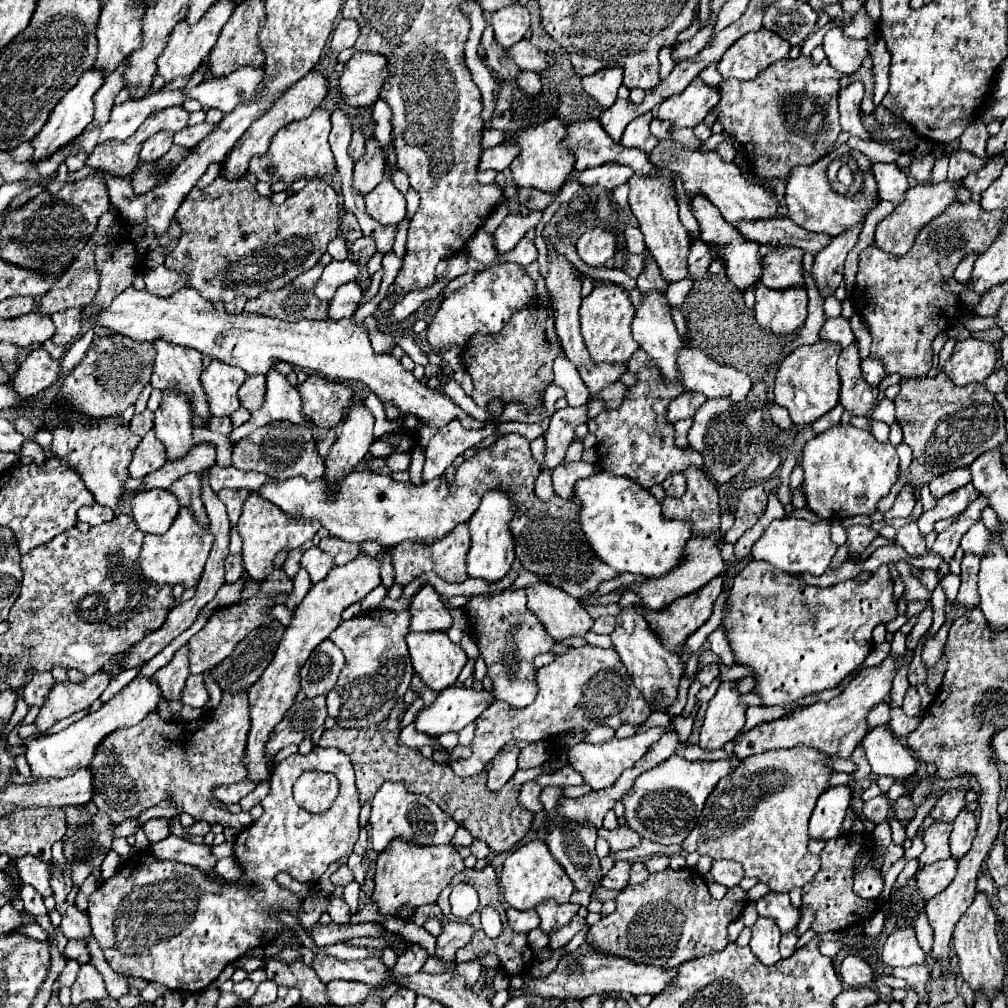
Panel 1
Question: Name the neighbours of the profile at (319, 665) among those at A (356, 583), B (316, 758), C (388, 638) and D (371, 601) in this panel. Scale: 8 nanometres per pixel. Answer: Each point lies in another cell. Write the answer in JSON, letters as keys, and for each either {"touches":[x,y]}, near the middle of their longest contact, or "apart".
{"A":{"touches":[307,659]},"B":"apart","C":{"touches":[343,663]},"D":"apart"}

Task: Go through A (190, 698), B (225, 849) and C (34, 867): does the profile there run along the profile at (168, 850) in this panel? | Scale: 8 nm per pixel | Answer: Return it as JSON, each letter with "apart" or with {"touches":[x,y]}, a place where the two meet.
{"A":"apart","B":{"touches":[212,854]},"C":"apart"}

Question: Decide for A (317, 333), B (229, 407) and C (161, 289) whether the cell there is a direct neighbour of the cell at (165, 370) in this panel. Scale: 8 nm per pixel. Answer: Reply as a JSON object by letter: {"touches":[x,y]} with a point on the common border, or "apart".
{"A":{"touches":[178,344]},"B":{"touches":[204,394]},"C":"apart"}

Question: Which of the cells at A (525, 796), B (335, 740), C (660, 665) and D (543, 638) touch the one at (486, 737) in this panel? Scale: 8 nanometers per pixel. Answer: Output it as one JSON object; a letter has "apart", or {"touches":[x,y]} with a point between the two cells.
{"A":"apart","B":{"touches":[461,775]},"C":{"touches":[632,679]},"D":{"touches":[525,705]}}

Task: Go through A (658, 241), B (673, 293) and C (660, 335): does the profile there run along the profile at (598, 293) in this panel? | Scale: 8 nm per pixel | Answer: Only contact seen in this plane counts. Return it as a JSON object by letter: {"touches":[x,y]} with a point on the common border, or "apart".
{"A":"apart","B":"apart","C":{"touches":[632,332]}}

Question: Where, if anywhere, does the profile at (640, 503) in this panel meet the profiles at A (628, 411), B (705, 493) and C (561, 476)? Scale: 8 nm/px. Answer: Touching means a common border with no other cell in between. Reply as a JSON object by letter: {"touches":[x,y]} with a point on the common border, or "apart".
{"A":{"touches":[626,477]},"B":{"touches":[675,520]},"C":{"touches":[578,480]}}

